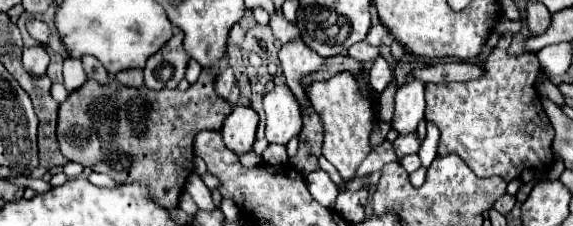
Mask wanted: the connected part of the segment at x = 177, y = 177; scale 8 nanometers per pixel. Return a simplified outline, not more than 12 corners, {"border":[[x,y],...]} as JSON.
{"border":[[87,79],[59,107],[61,153],[177,209],[193,139],[233,105]]}

